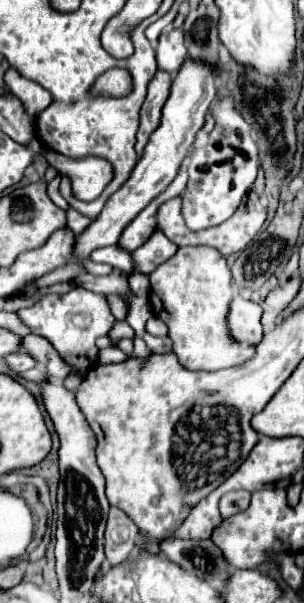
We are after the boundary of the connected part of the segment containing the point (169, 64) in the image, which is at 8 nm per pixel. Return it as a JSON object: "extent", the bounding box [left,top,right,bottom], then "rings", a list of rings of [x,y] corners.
{"extent":[157,28,187,74],"rings":[[[167,28],[159,36],[159,44],[157,44],[159,68],[175,74],[181,68],[185,56],[187,56],[187,48],[183,44],[183,30],[181,28]]]}

